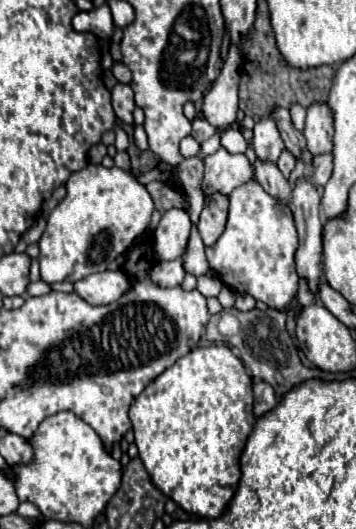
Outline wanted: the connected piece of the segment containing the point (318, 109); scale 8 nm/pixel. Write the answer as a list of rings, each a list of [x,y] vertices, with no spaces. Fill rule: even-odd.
[[[326,102],[310,104],[304,136],[308,140],[308,150],[314,156],[332,150],[332,132],[334,132],[334,120],[330,106]]]

